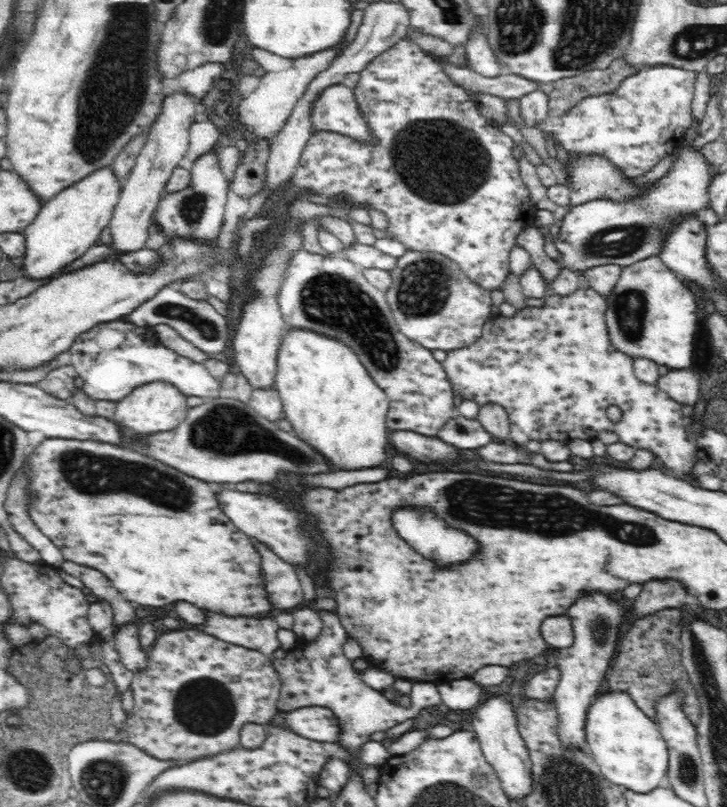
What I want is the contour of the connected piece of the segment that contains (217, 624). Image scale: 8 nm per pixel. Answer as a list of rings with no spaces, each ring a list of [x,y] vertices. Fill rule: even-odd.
[[[204,612],[206,622],[200,625],[200,630],[210,636],[215,636],[227,643],[260,651],[266,657],[272,657],[274,650],[281,648],[277,632],[280,625],[276,623],[273,613],[270,616],[222,616],[220,612]]]

